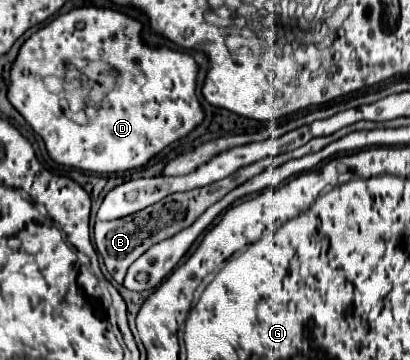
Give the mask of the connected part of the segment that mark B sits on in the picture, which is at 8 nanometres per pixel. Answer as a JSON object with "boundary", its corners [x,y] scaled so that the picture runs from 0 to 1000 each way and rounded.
{"boundary":[[[624,453],[620,469],[615,464],[595,464],[585,475],[576,475],[571,486],[537,497],[507,519],[488,519],[488,525],[468,525],[454,536],[429,536],[429,542],[410,542],[410,553],[395,553],[390,564],[380,564],[380,575],[356,575],[351,586],[337,586],[332,597],[312,597],[302,608],[283,608],[283,614],[234,614],[229,631],[229,675],[234,692],[244,697],[254,736],[263,747],[263,758],[283,775],[283,786],[302,781],[302,764],[312,753],[312,742],[351,703],[361,697],[371,681],[439,647],[444,636],[463,631],[517,564],[537,558],[556,531],[576,525],[585,508],[595,508],[600,497],[610,497],[615,486],[624,486]]]}

